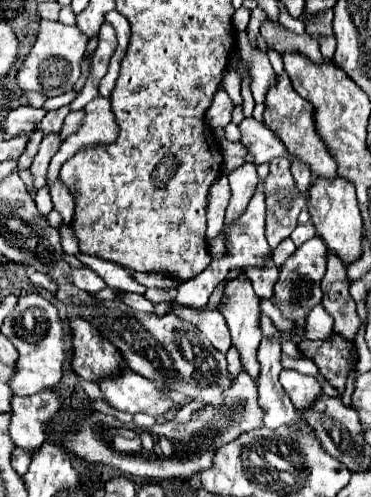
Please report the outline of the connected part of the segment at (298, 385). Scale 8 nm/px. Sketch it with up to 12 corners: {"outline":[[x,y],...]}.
{"outline":[[282,370],[280,384],[306,420],[306,406],[322,394],[314,376]]}

